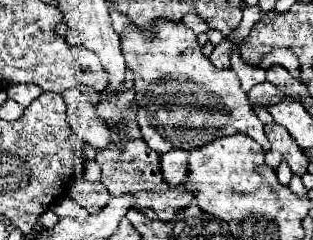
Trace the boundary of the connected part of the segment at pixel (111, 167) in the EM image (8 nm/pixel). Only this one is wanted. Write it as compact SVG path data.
M112 127L112 143L106 151L100 151L96 161L102 169L102 179L100 183L110 191L110 195L132 195L134 199L134 207L144 213L148 219L154 221L162 221L162 219L172 219L176 213L188 209L192 203L196 203L194 195L186 195L186 191L182 191L182 187L166 187L164 179L160 177L158 171L158 153L152 151L144 139L132 139L126 141L124 129L122 127Z

